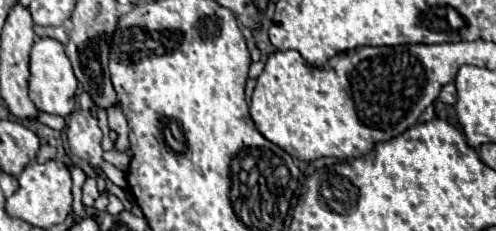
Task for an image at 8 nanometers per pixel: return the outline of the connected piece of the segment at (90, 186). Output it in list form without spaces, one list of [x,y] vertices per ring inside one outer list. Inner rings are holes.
[[[87,177],[85,185],[83,185],[83,205],[85,205],[85,207],[91,207],[91,205],[93,205],[93,201],[95,201],[97,197],[99,197],[97,183],[95,183],[95,179]]]

